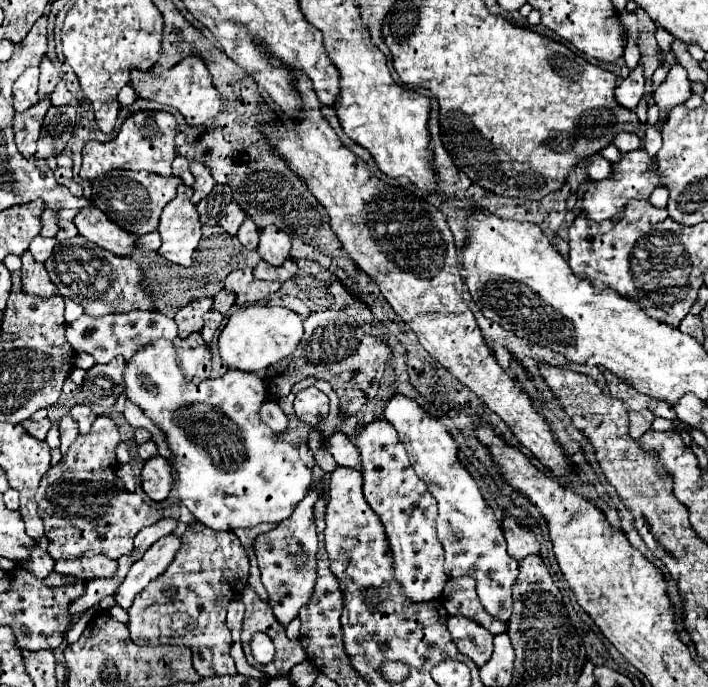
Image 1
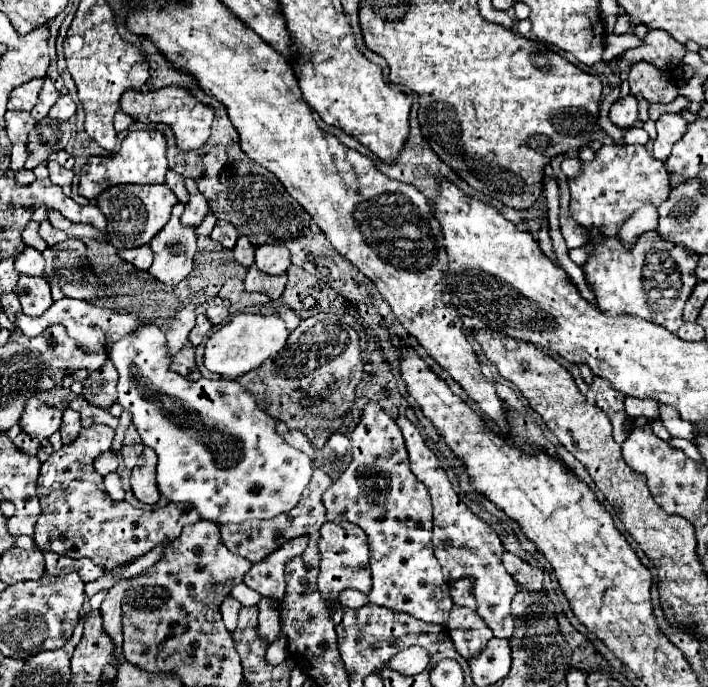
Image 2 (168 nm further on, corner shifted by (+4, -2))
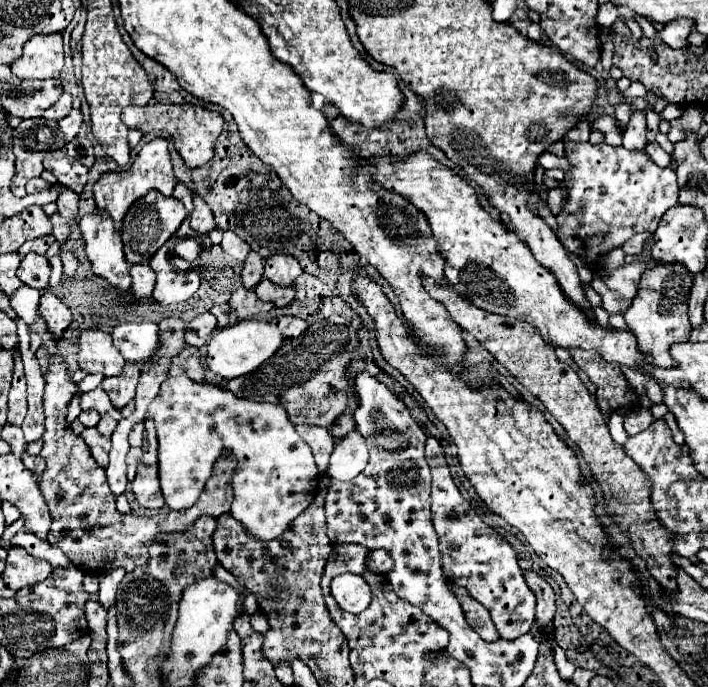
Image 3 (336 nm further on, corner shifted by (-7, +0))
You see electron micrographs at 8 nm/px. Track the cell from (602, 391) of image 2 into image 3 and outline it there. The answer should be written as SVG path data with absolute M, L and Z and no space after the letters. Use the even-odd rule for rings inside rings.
M613 411L611 417L609 417L609 431L611 431L611 437L617 441L617 443L625 443L627 441L627 431L623 429L623 419L625 419L625 413L623 411Z

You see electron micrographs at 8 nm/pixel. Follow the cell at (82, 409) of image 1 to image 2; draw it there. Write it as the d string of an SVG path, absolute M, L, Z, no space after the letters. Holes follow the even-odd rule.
M74 397L70 401L70 407L82 415L82 427L90 427L92 423L104 424L113 429L118 426L119 418L113 417L107 410L90 405L82 397Z

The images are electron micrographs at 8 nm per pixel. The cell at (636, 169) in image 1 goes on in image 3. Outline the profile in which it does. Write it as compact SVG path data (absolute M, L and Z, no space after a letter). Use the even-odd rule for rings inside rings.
M565 139L565 155L571 161L571 171L565 175L569 197L557 217L557 237L567 251L573 251L587 265L595 263L601 253L623 245L637 233L647 229L655 231L663 213L677 203L679 187L675 171L671 167L659 167L645 151L627 151L621 145L613 147L605 143L569 143ZM577 237L591 251L575 251Z

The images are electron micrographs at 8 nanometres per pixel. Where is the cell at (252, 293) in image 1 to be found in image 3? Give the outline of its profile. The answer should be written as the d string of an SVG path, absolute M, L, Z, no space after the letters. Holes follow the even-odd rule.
M239 287L231 295L229 305L235 309L235 313L237 313L239 319L251 319L251 317L257 317L259 313L271 311L271 303L259 301L257 295L255 295L255 291L247 291L245 287Z

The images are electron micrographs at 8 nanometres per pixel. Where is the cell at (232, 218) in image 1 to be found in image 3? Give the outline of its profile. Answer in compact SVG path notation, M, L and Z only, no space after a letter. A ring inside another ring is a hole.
M223 231L223 241L221 241L221 247L225 253L229 253L235 261L245 261L247 255L249 255L249 245L239 239L233 231Z

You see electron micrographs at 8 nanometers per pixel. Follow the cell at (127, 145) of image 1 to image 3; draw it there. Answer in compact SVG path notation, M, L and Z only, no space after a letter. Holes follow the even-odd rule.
M155 137L147 143L143 143L141 151L137 153L135 161L131 163L131 167L123 173L115 173L115 171L109 171L109 173L103 173L99 177L99 181L93 185L93 197L95 197L95 203L97 203L97 209L105 209L113 221L115 221L115 227L121 229L121 221L129 209L129 205L143 197L149 189L157 189L161 191L163 195L171 195L173 193L173 187L177 183L175 175L173 175L173 163L169 159L169 149L167 149L167 139L163 137Z

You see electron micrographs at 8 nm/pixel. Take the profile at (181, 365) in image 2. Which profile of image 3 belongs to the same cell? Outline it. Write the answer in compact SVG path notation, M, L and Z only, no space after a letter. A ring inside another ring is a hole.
M185 347L181 351L181 355L175 357L175 361L171 361L171 375L187 375L195 381L205 381L205 369L199 361L199 349L197 347Z

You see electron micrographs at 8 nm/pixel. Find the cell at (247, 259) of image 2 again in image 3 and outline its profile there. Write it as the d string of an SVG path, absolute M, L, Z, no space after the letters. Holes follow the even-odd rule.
M251 251L249 257L245 259L241 277L243 277L243 285L247 289L253 289L261 281L261 277L263 277L263 259L259 257L257 251Z

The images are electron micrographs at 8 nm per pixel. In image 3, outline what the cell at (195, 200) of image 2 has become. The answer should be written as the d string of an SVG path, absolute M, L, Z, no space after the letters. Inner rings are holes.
M195 195L193 201L195 201L195 211L191 213L191 229L195 229L197 233L209 233L215 227L211 209L207 207L207 203L203 203L203 199L199 199L199 195Z

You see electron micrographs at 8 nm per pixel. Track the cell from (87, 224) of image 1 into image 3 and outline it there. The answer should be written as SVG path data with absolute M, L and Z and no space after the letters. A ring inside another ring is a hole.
M65 189L59 199L57 199L57 211L59 215L69 223L69 225L75 225L75 219L77 219L77 203L79 203L79 195L71 189Z

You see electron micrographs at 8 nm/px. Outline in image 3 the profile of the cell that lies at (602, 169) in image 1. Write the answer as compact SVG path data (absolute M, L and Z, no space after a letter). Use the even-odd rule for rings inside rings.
M545 151L545 153L539 157L539 165L541 165L541 167L545 167L545 169L561 169L563 173L565 173L565 171L567 171L567 167L569 167L567 159L557 157L557 155L549 153L549 151Z

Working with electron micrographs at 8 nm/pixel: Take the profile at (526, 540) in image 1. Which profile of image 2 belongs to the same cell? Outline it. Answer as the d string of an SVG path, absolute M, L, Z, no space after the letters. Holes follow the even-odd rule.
M504 551L504 567L506 571L514 577L514 581L518 585L522 585L522 589L538 593L544 591L542 583L544 583L544 573L538 567L532 567L528 563L524 563L522 559L518 559L516 555L510 555L508 551Z

